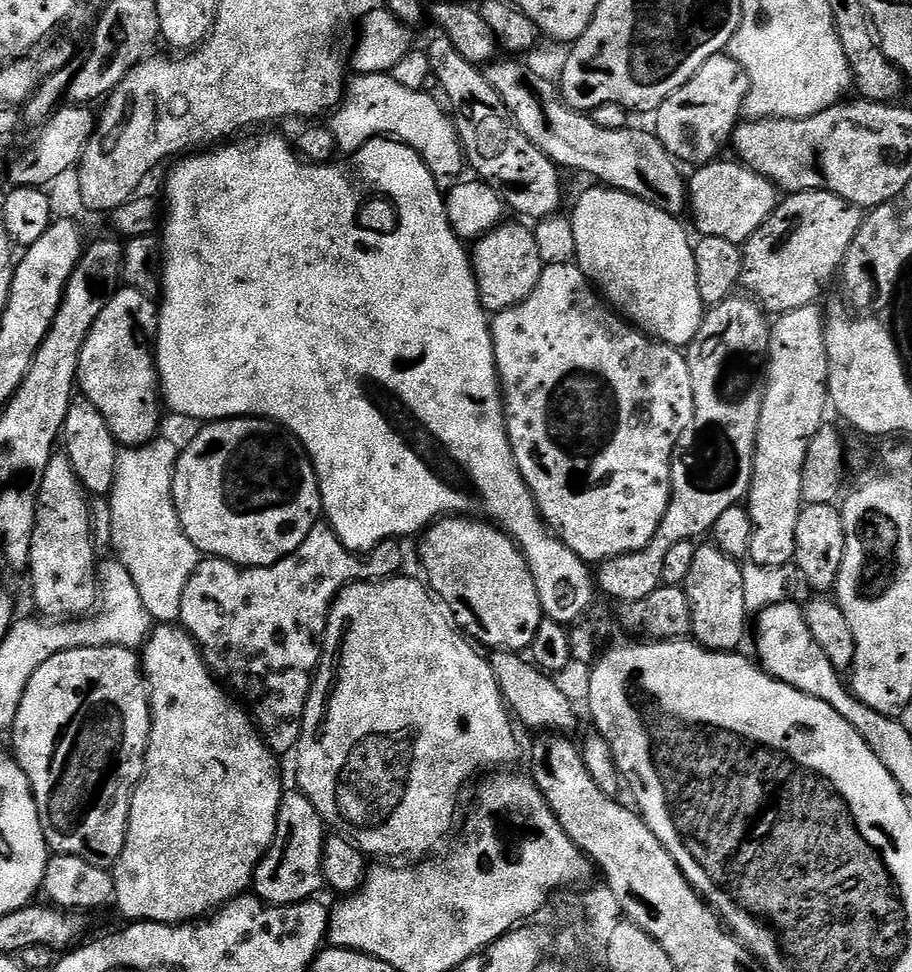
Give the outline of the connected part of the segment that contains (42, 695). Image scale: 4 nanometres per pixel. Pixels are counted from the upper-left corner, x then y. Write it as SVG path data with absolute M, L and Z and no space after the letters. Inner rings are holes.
M98 646L66 650L62 654L54 654L54 658L46 658L46 662L42 662L42 666L34 670L22 694L22 706L18 706L18 718L14 718L14 726L10 733L10 739L12 739L10 751L30 782L32 797L36 799L36 809L44 831L44 840L53 853L86 858L86 862L99 868L111 869L115 865L116 859L122 854L124 843L128 841L128 815L132 797L137 795L140 779L144 776L144 756L148 753L151 729L152 701L148 695L148 686L142 671L141 657L133 649L122 646Z

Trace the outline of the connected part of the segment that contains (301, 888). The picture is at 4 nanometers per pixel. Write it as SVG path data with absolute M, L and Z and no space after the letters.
M299 790L285 791L280 809L274 842L260 860L254 877L254 892L266 904L291 906L311 900L319 888L325 887L322 874L322 850L326 839L326 825L314 802Z

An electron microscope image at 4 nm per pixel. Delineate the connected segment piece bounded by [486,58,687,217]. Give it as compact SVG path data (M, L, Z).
M500 58L487 65L486 75L490 86L498 92L505 103L506 110L526 136L542 152L561 169L573 168L576 172L585 172L588 176L594 176L601 185L618 189L620 192L630 193L634 197L640 197L652 205L674 217L679 217L687 209L687 183L685 176L680 174L680 167L655 133L640 132L628 127L622 129L606 129L596 125L591 115L577 112L569 104L564 103L560 97L559 87L546 78L538 78L532 74L524 62L516 58Z

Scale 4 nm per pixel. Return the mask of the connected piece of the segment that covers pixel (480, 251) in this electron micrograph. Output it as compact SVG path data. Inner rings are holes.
M511 222L500 224L493 232L487 232L475 241L470 255L472 269L478 282L480 301L484 311L489 314L505 312L530 298L534 286L538 286L542 270L546 267L539 257L533 229L523 228L522 225Z

